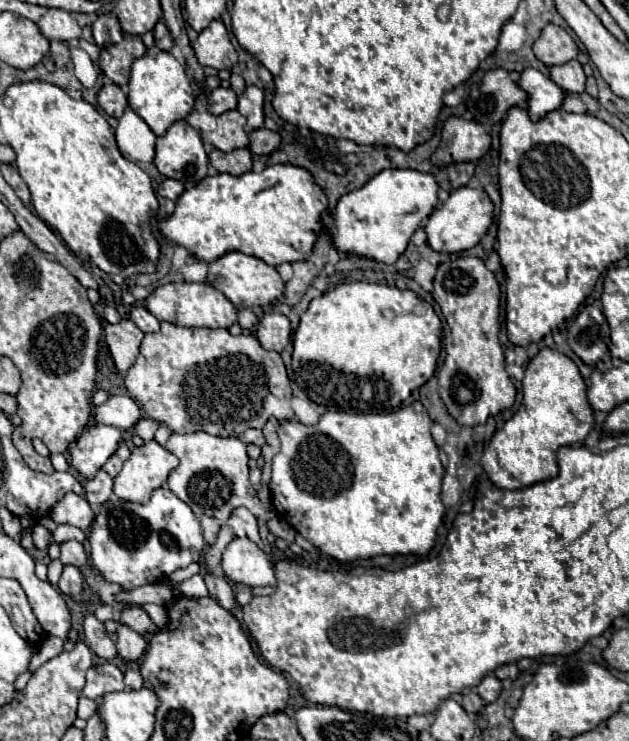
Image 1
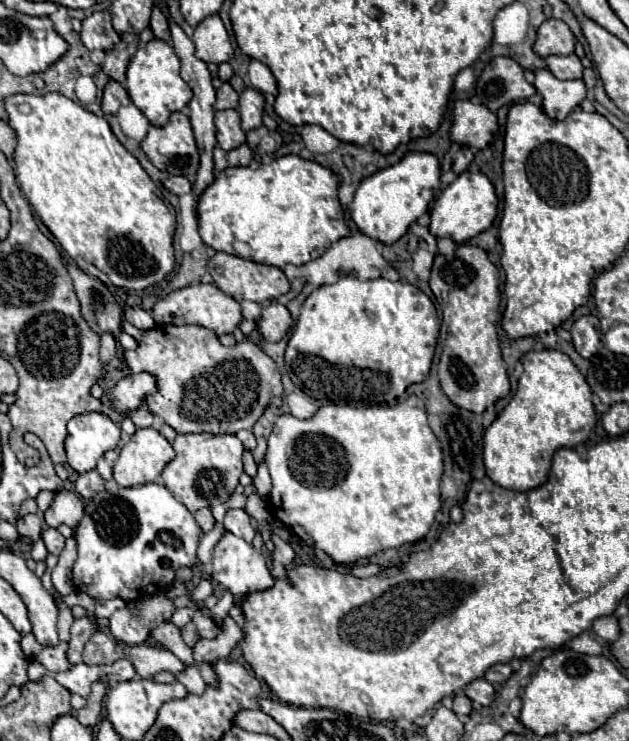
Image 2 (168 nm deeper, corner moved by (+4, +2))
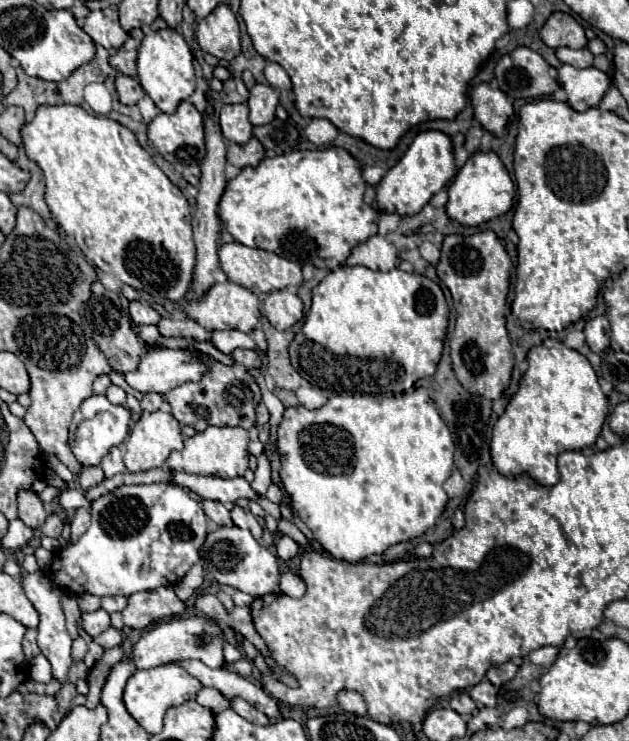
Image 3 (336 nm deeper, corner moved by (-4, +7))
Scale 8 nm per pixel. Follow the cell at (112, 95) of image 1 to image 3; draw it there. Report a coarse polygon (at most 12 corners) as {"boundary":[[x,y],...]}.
{"boundary":[[117,74],[119,102],[137,104],[145,96],[131,76]]}

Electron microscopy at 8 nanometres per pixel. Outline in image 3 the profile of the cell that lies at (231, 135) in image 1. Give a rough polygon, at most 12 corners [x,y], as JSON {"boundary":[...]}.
{"boundary":[[247,104],[223,106],[219,124],[229,142],[247,144]]}

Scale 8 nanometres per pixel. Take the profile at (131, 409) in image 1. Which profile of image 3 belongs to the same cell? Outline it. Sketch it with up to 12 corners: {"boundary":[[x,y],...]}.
{"boundary":[[149,348],[125,380],[163,396],[197,382],[207,364],[191,352]]}

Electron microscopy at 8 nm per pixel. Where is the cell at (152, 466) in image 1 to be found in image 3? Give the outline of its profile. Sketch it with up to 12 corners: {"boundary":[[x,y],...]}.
{"boundary":[[145,412],[125,442],[131,474],[165,464],[183,448],[181,424]]}

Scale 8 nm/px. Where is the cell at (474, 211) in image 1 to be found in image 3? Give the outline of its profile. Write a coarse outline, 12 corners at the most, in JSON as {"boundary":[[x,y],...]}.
{"boundary":[[475,152],[445,208],[481,226],[513,206],[515,186],[495,152]]}

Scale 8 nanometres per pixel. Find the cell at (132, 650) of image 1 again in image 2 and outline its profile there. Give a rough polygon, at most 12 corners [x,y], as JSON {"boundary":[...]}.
{"boundary":[[165,593],[127,603],[109,619],[117,641],[139,645],[177,607]]}

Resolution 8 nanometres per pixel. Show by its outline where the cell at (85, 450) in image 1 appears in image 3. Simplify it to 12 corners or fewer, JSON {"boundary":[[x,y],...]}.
{"boundary":[[105,396],[75,412],[69,444],[83,466],[97,466],[125,442],[131,412]]}

